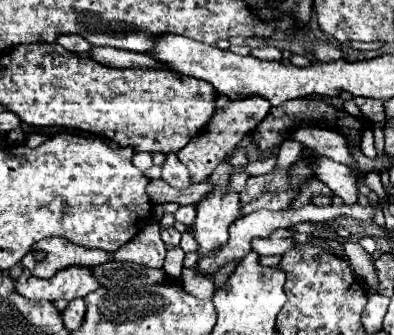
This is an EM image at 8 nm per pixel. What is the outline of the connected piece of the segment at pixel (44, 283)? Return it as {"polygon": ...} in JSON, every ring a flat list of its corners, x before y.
{"polygon":[[72,266,56,272,52,278,28,278,24,284,16,280,16,290,32,300,74,300,98,290,100,284,92,276,92,268]]}

